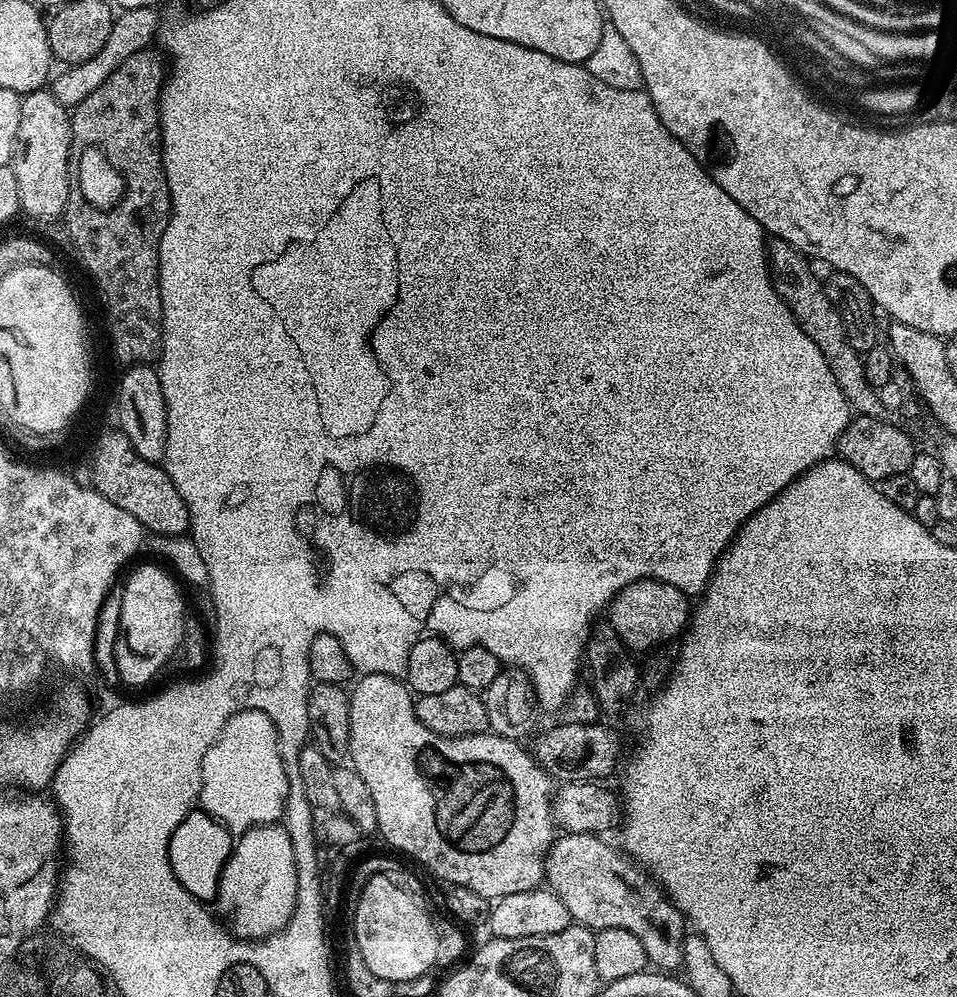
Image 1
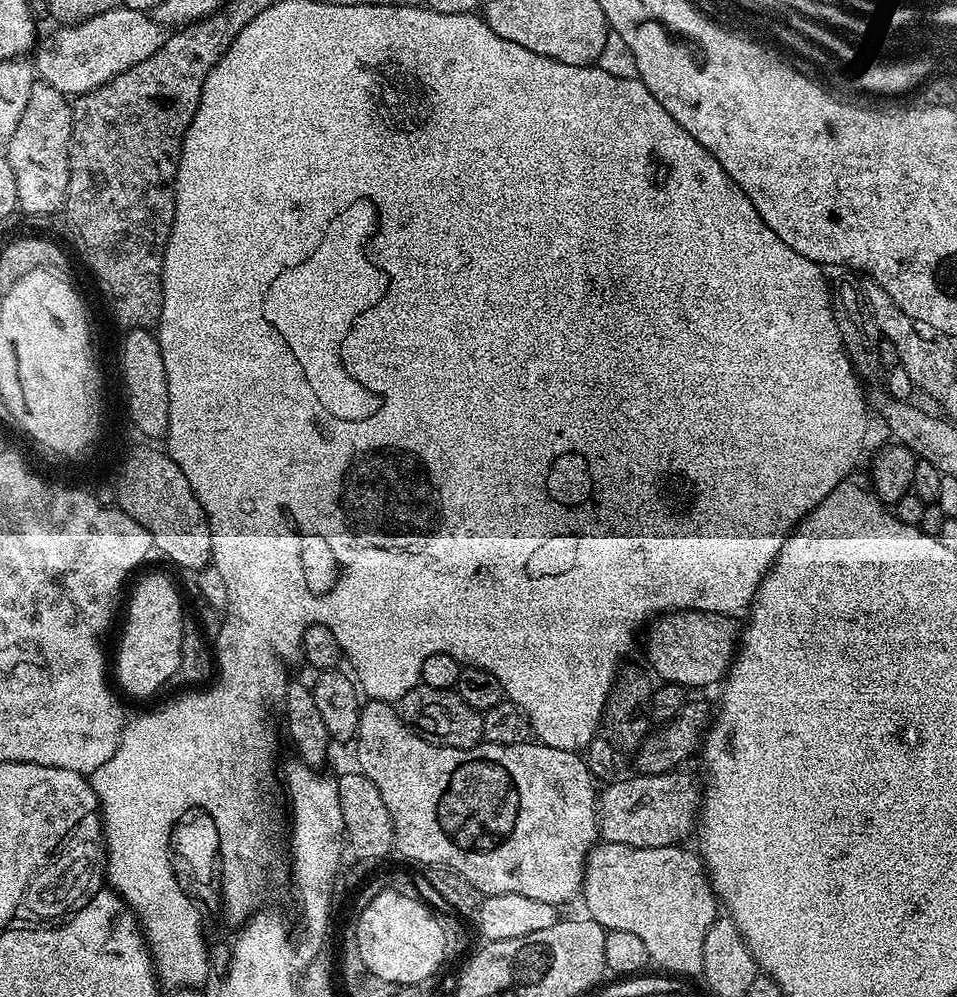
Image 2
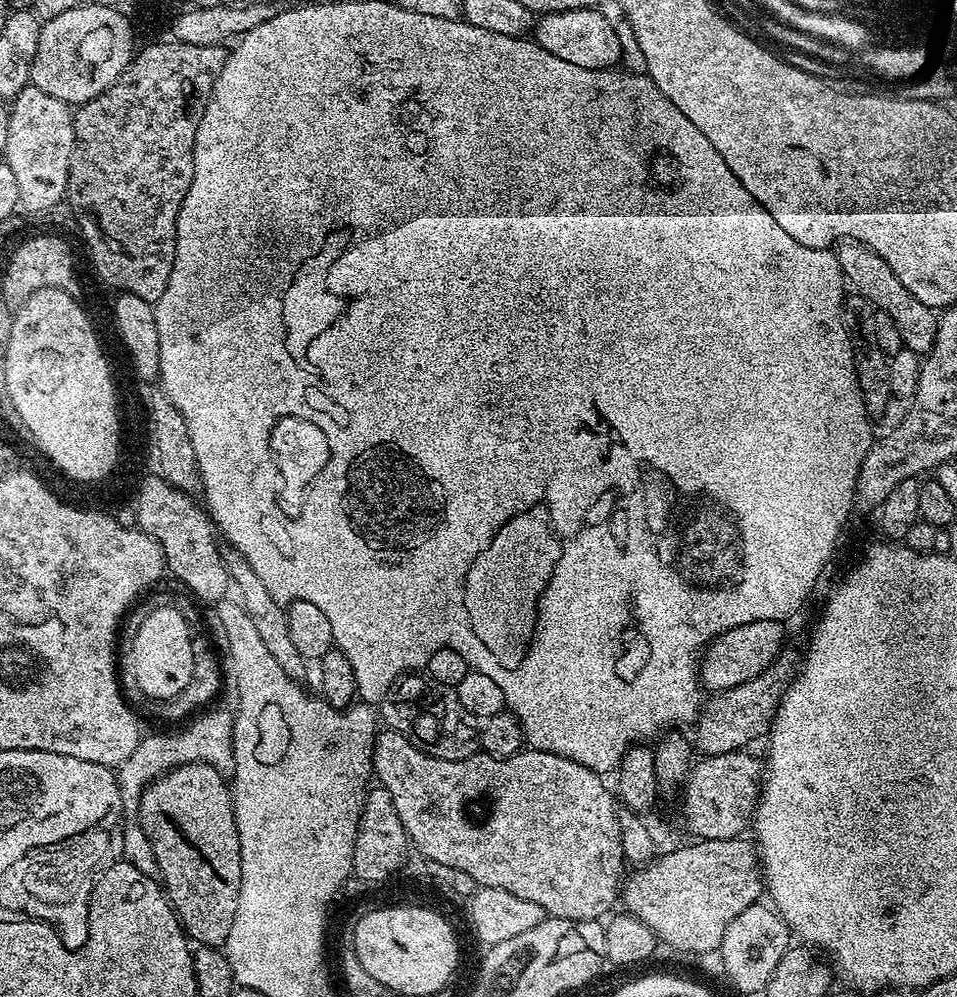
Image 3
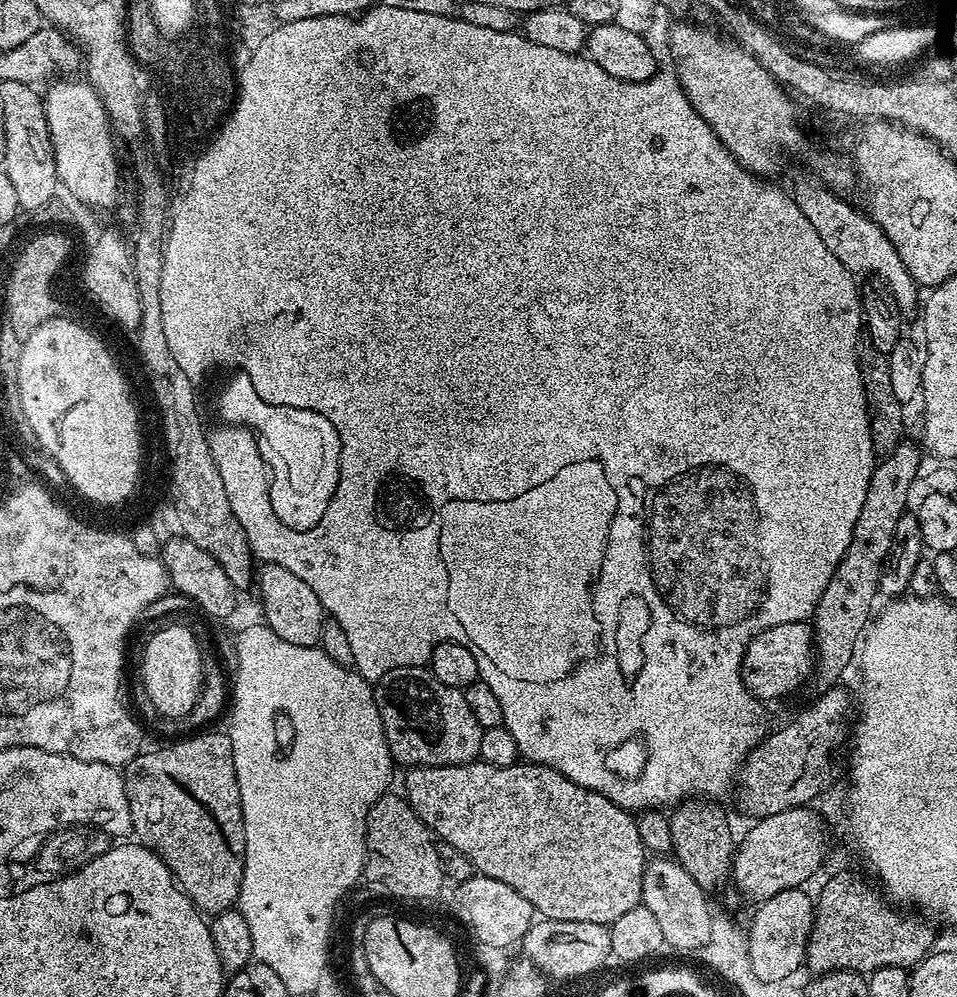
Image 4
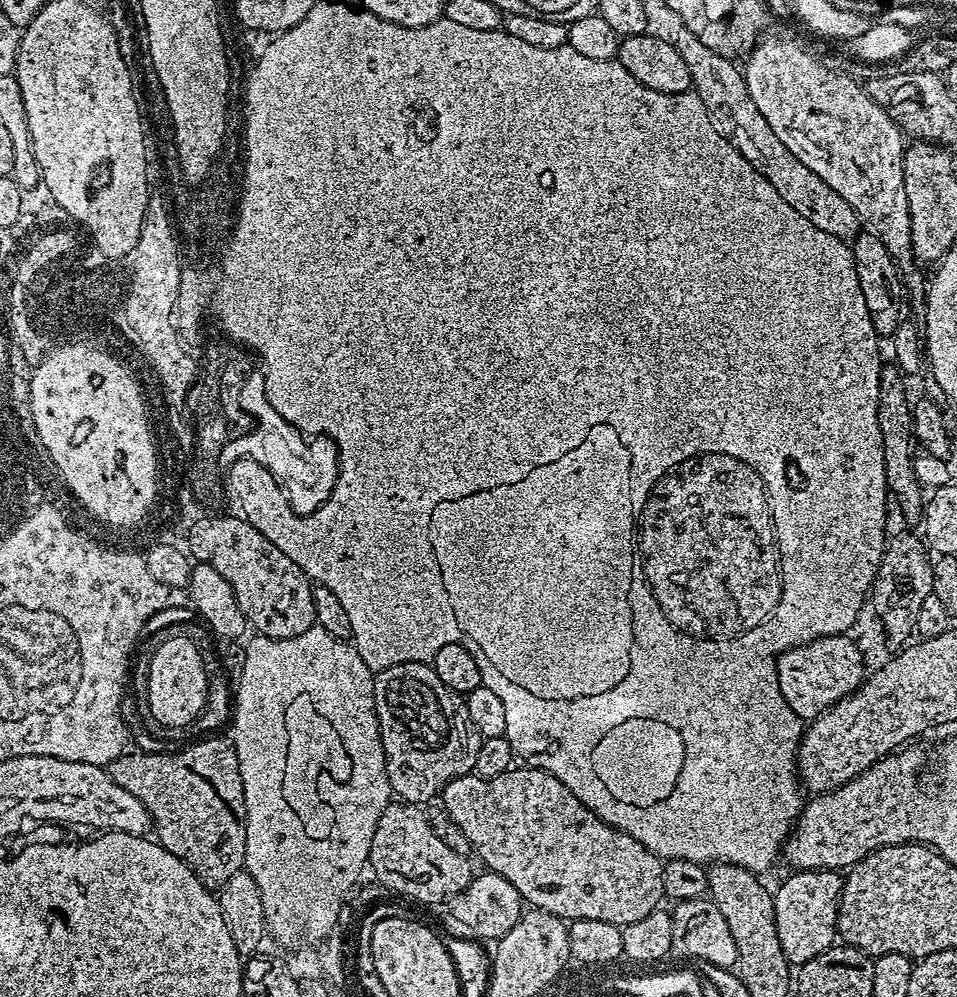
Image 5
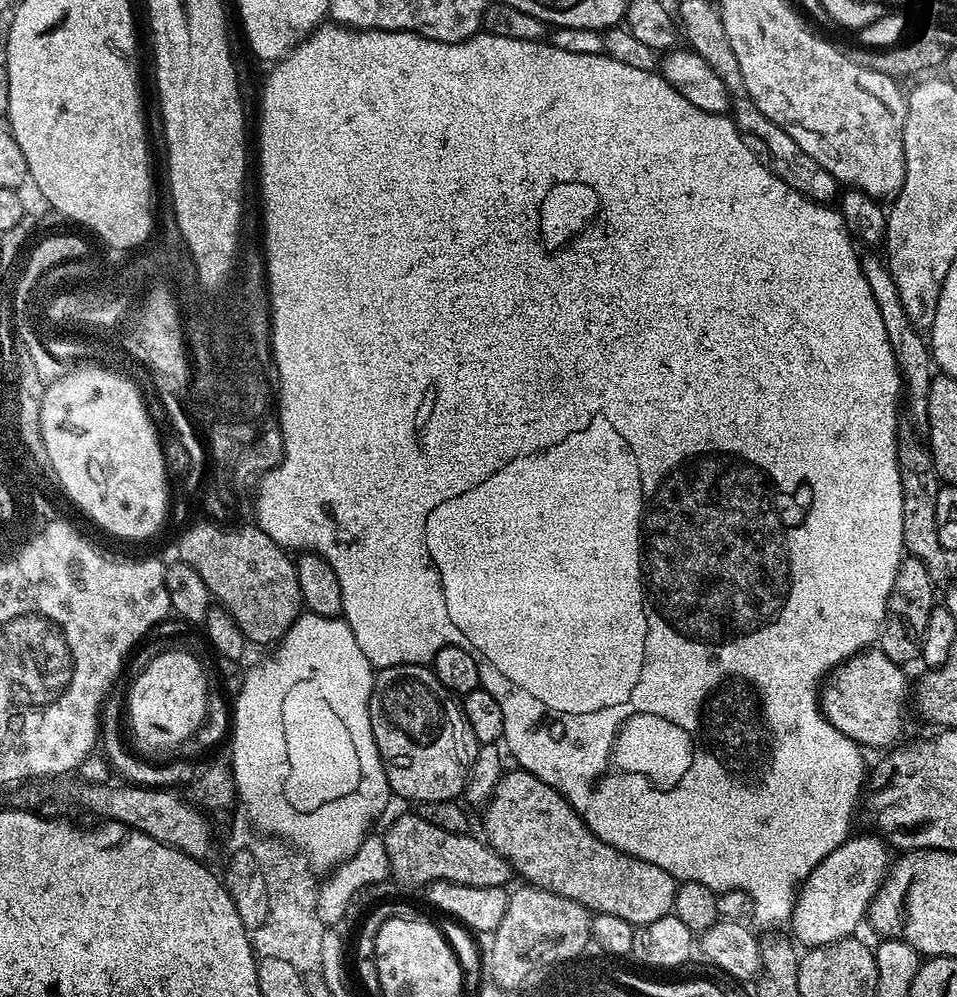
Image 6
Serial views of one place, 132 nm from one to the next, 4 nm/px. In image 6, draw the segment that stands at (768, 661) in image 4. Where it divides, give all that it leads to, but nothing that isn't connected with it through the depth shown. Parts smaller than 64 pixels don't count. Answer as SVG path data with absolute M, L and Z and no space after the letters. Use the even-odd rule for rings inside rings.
M880 647L865 648L828 673L820 689L820 710L834 727L865 749L891 750L903 741L904 707L908 700L910 704L910 680L908 684L904 672Z

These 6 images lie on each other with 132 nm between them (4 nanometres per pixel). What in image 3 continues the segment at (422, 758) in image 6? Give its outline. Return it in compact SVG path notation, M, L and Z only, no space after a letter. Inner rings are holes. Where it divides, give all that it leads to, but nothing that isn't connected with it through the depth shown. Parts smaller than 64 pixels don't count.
M409 674L390 686L388 693L380 699L378 716L384 720L391 731L402 734L418 750L430 754L439 760L465 760L468 756L477 755L481 751L480 730L476 716L458 702L456 689L447 688L438 682L429 680L424 674Z

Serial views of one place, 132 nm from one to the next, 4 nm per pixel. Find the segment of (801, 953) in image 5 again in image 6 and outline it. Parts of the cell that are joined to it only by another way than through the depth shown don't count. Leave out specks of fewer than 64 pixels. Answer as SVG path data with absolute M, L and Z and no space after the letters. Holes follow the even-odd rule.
M849 835L842 846L830 850L797 891L790 927L808 948L849 939L855 933L852 931L865 923L874 894L888 877L890 848L885 837L856 835Z

